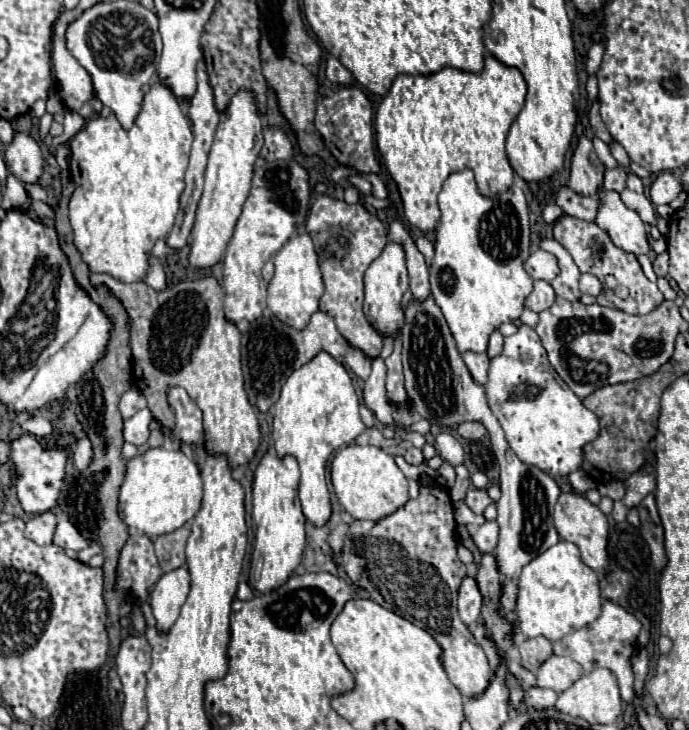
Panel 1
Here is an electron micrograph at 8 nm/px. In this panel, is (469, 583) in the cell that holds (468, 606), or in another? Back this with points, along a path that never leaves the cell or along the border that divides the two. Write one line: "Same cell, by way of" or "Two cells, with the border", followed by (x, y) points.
Same cell, by way of (471, 595)

